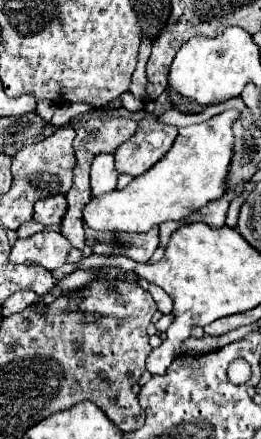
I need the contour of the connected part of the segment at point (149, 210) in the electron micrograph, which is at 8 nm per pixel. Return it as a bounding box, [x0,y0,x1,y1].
[83,110,239,233]

